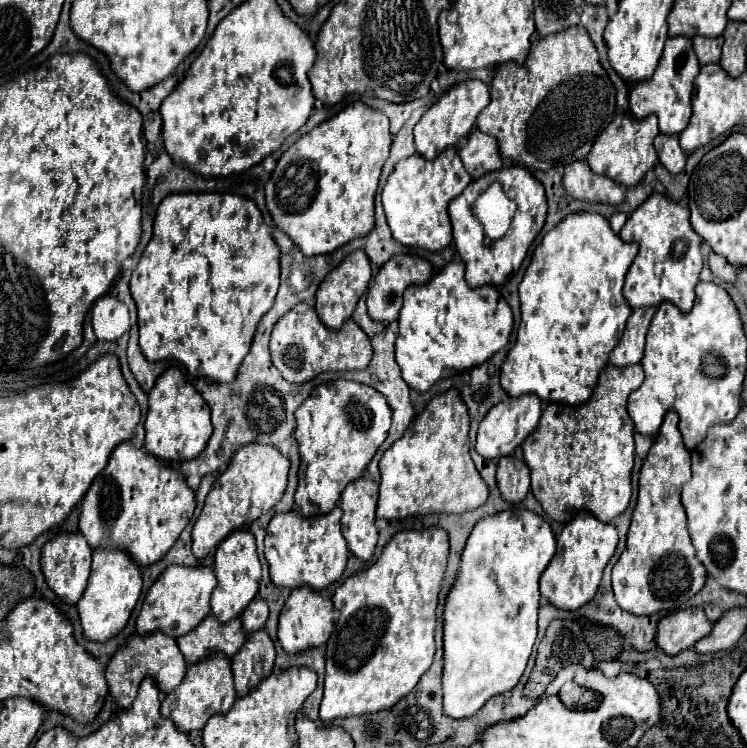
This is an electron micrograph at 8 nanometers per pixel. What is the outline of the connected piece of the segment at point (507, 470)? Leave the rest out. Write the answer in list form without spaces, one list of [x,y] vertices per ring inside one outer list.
[[[503,456],[497,464],[497,486],[503,500],[517,504],[529,492],[529,468],[515,456]]]

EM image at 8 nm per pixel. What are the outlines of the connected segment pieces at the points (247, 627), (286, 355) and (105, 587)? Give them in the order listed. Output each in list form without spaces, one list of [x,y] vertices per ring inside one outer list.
[[[261,598],[251,600],[251,604],[241,614],[241,622],[243,622],[245,632],[261,630],[267,622],[267,602],[263,602]]]
[[[299,302],[275,324],[271,332],[269,352],[273,366],[287,382],[293,384],[309,382],[317,374],[327,370],[363,370],[373,356],[367,334],[353,320],[347,320],[341,330],[329,330],[319,320],[315,308],[307,302]]]
[[[107,548],[107,550],[93,550],[93,566],[89,584],[77,602],[79,618],[83,632],[93,642],[105,642],[115,636],[127,624],[131,610],[135,608],[139,594],[141,594],[141,570],[139,566],[123,552],[121,548]]]

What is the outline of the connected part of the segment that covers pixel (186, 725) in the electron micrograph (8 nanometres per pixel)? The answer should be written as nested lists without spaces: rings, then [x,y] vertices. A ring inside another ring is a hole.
[[[215,652],[215,656],[207,656],[207,660],[201,660],[199,664],[191,664],[187,668],[183,682],[173,692],[169,692],[161,702],[161,716],[173,720],[181,732],[201,730],[207,724],[211,710],[213,714],[217,712],[225,714],[233,706],[235,698],[237,694],[233,688],[231,664],[227,656],[219,656],[219,652]]]

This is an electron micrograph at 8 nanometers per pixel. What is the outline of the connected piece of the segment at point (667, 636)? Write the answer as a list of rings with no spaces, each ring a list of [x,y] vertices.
[[[701,608],[677,610],[659,620],[655,642],[657,648],[667,656],[675,656],[687,648],[691,648],[697,640],[705,638],[711,632],[713,624],[707,620]]]

